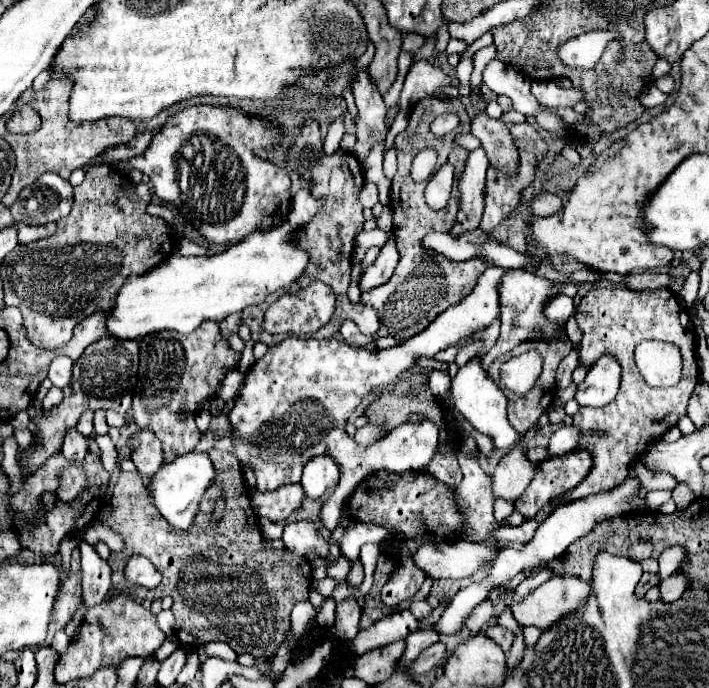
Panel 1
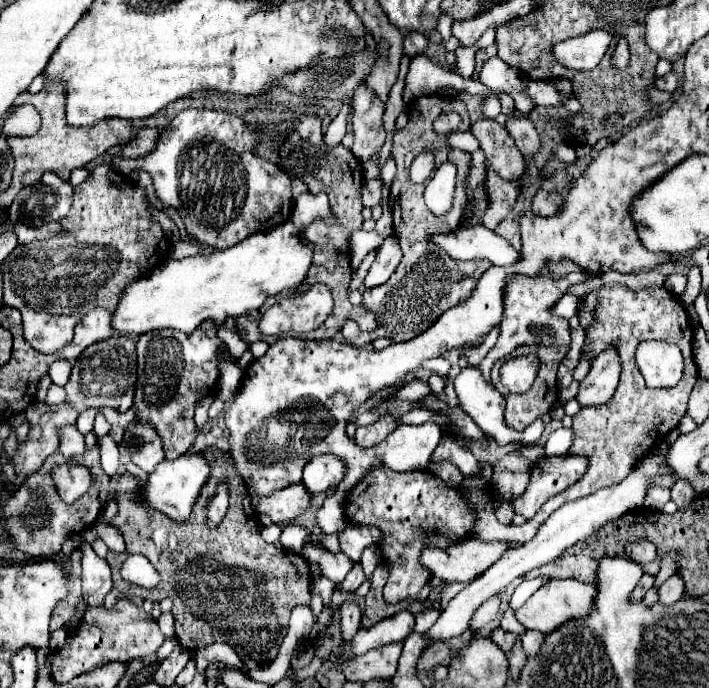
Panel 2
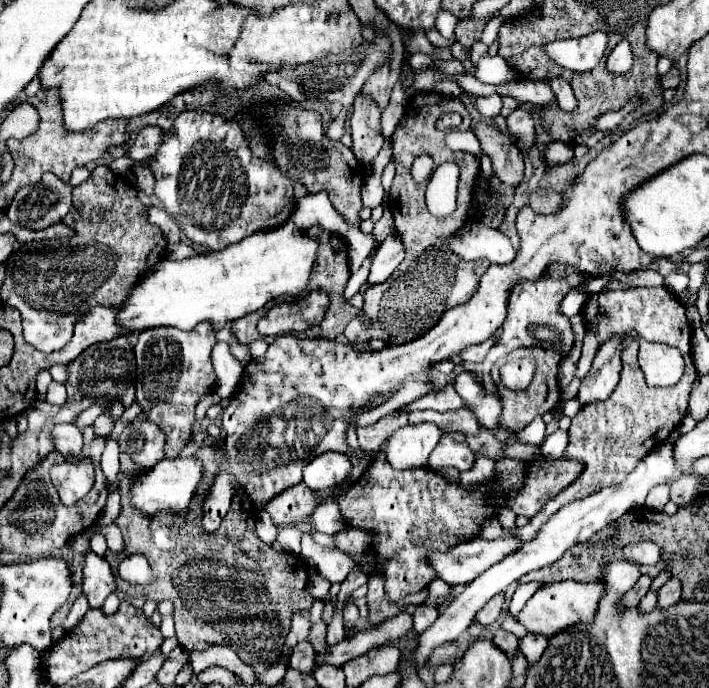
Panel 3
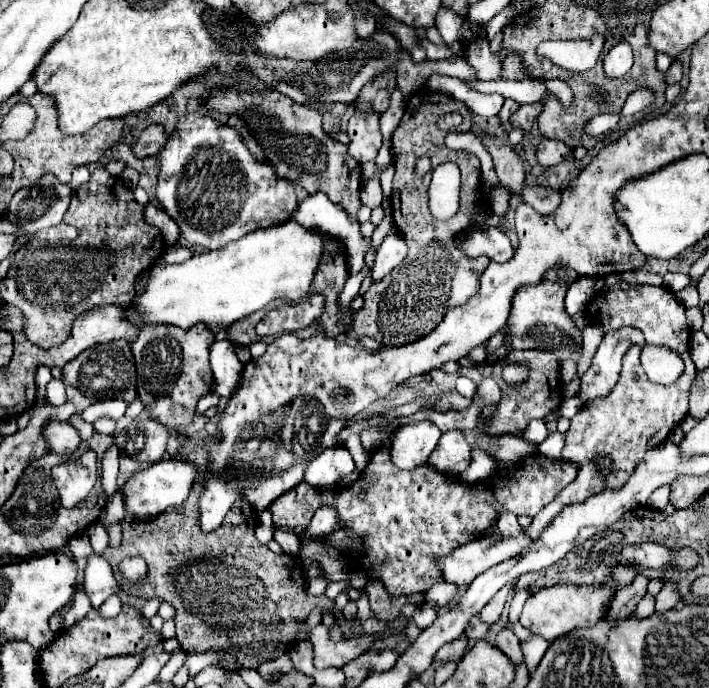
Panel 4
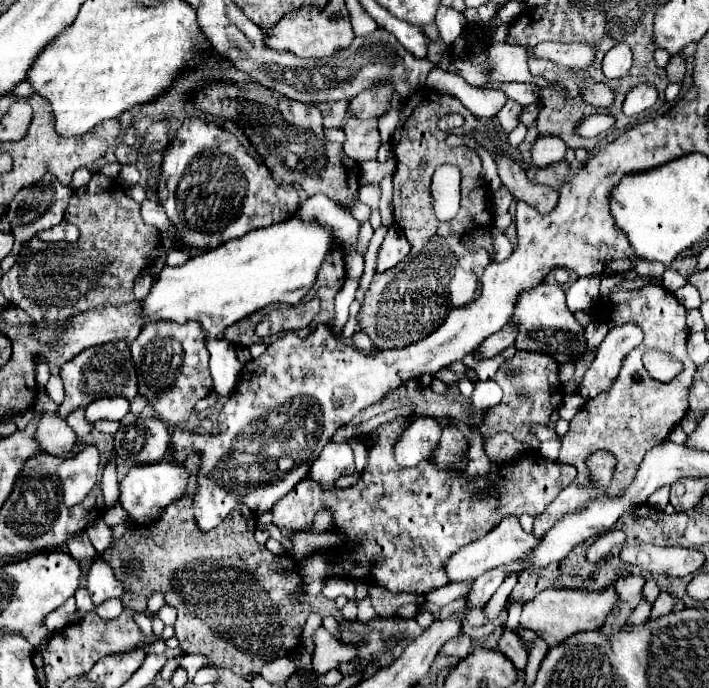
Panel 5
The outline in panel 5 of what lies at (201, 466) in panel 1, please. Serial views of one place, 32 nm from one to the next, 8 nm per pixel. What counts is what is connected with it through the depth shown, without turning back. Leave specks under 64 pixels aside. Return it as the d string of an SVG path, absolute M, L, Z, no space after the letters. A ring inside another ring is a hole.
M162 460L156 464L136 466L126 474L126 478L120 484L120 502L124 510L130 514L130 520L134 524L150 524L158 520L158 516L166 510L166 506L184 498L188 478L190 478L190 470L184 464L174 460Z

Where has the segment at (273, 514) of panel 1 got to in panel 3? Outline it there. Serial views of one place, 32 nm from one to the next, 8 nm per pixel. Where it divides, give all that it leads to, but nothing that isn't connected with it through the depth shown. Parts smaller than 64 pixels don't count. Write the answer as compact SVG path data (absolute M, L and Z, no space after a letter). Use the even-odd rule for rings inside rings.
M304 482L286 488L262 506L262 510L270 514L274 524L298 524L306 516L310 516L314 508L316 496L314 492L308 492L308 488L304 488Z

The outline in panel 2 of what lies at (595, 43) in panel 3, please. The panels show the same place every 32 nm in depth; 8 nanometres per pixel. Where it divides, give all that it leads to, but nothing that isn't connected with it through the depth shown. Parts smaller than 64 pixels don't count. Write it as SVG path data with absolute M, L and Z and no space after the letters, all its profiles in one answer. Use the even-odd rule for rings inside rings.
M592 30L582 36L560 42L552 48L556 60L572 70L592 70L598 66L614 34L608 30Z

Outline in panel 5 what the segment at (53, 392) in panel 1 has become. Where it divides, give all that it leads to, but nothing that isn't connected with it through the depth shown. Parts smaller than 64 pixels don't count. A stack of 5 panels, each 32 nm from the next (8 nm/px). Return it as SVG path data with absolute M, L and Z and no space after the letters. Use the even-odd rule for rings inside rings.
M50 376L50 382L46 384L46 394L56 404L62 404L64 402L64 386L62 386L62 380L58 376Z

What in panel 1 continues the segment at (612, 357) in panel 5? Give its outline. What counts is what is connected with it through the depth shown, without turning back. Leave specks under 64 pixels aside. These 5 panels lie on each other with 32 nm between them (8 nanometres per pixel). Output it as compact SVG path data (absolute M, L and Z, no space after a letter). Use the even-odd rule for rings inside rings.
M602 356L578 386L574 400L580 406L606 406L616 398L618 386L620 364L616 364L612 356Z

